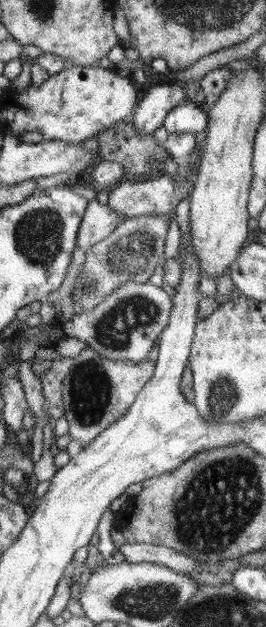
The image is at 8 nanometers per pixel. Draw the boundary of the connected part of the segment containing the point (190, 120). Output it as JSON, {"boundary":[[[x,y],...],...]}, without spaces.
{"boundary":[[[181,103],[169,111],[163,126],[169,134],[206,131],[207,111],[193,103]]]}

